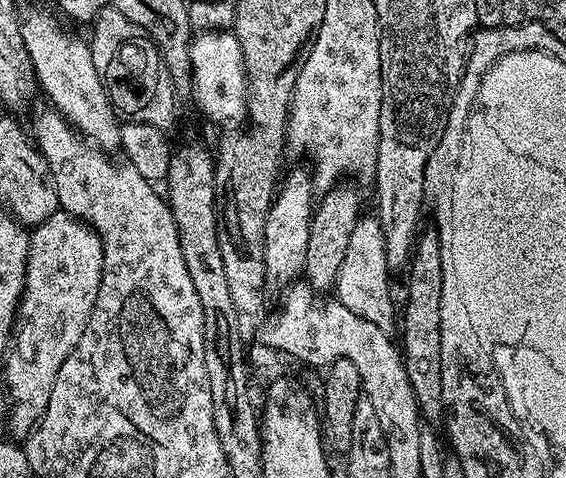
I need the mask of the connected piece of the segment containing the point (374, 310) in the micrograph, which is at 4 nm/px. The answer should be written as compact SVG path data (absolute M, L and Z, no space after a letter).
M364 215L357 221L350 235L350 247L346 247L346 257L342 259L342 267L338 271L338 279L334 286L334 297L342 303L342 307L350 307L354 315L362 315L362 319L374 323L387 334L398 325L398 305L392 302L392 285L388 282L390 270L386 259L386 239L382 235L382 227L375 216Z

